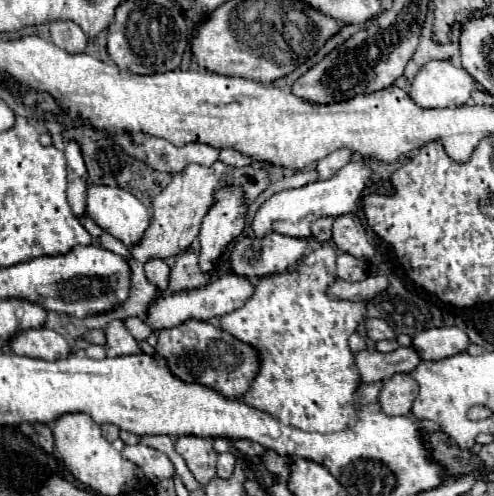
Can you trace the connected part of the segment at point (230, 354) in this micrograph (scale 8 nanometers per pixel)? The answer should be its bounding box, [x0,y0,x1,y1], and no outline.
[156,319,258,399]

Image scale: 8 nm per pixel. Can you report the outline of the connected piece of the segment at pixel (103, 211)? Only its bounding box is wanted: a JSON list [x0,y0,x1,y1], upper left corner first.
[86,185,150,245]

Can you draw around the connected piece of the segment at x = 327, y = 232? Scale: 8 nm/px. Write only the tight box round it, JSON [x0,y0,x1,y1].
[312,217,334,241]

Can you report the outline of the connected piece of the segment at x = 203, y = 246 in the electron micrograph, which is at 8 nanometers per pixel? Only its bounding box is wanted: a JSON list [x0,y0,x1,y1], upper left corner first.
[200,185,244,273]

